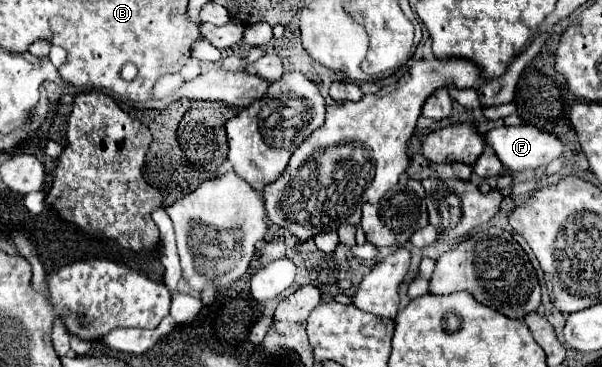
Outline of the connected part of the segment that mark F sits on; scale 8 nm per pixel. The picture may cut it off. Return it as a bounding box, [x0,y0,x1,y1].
[483,126,563,174]

